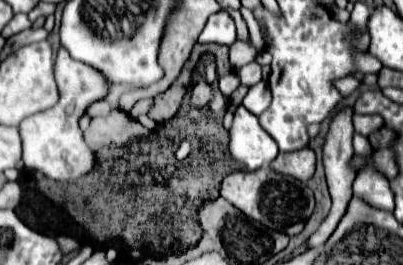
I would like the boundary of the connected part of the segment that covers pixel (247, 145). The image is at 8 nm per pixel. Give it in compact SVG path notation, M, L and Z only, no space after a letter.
M238 107L234 113L234 125L230 129L230 155L244 163L250 171L268 167L278 155L276 141L262 129L258 117Z

